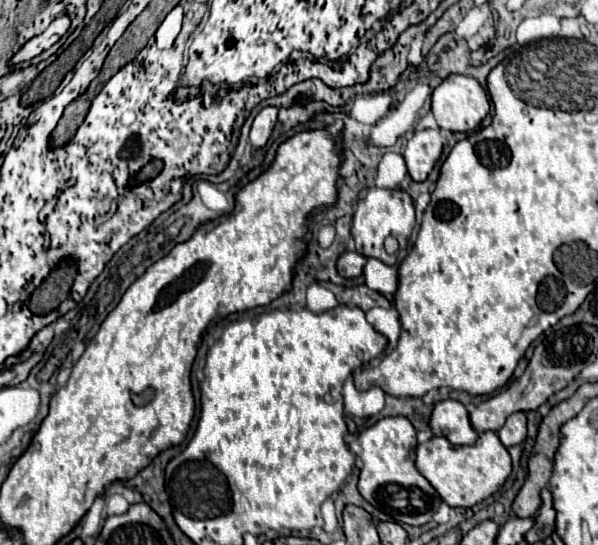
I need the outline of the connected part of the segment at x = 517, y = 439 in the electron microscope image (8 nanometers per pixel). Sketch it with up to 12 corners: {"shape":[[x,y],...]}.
{"shape":[[526,414],[508,416],[498,436],[506,448],[526,438]]}

